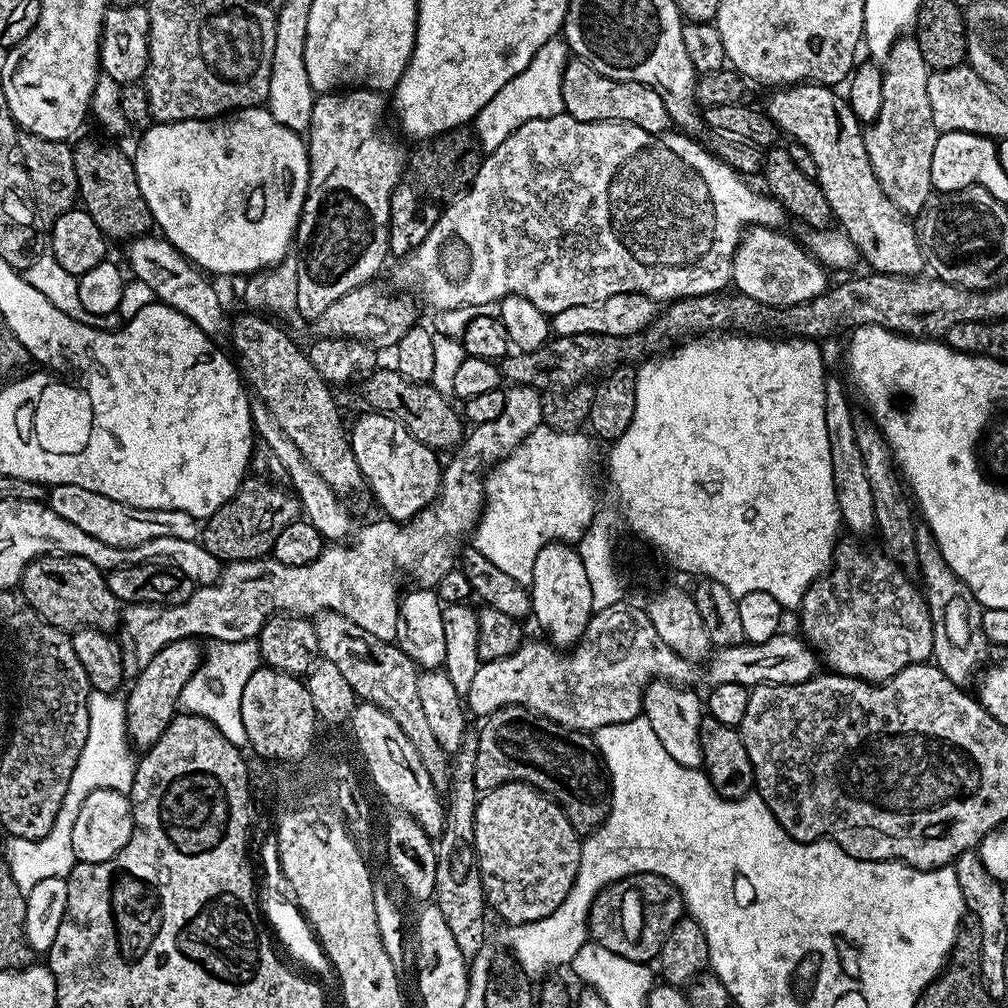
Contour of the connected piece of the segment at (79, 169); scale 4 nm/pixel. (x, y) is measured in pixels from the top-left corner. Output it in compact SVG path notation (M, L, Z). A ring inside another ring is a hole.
M82 140L73 145L73 158L74 168L76 168L78 196L83 201L82 207L84 211L90 214L90 218L94 218L98 230L102 230L105 237L135 238L145 235L153 227L154 221L150 214L150 206L146 206L146 202L142 198L141 190L138 187L135 163L129 155L127 157L118 148L104 148L90 140Z

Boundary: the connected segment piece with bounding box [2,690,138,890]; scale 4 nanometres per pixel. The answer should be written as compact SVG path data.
M89 691L88 694L88 733L86 742L80 751L78 762L74 766L74 774L70 778L70 786L62 798L62 806L58 810L58 818L54 818L54 826L50 832L37 840L27 840L17 836L8 836L4 844L3 863L7 864L10 874L14 874L14 882L19 888L29 890L46 878L66 878L73 864L77 863L72 845L72 823L82 806L84 799L94 790L114 790L131 793L137 757L130 751L130 741L124 717L124 700L116 694Z

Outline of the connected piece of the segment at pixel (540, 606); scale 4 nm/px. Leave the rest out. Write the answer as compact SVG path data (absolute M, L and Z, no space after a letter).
M553 542L540 553L534 562L534 578L530 585L532 593L531 615L536 616L538 623L544 627L543 635L556 646L574 646L584 636L586 626L592 621L592 599L590 598L590 582L586 579L586 566L582 566L582 558L575 547L563 542Z

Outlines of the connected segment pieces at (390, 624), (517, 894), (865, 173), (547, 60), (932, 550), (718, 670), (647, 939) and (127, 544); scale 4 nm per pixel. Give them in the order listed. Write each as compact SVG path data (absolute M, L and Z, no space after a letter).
M514 384L507 390L508 393L503 393L499 414L477 423L473 427L477 428L467 433L462 445L464 453L454 457L449 464L447 461L443 465L440 474L440 495L417 516L413 516L407 522L380 518L377 524L366 525L356 541L353 539L347 546L325 547L320 556L306 566L286 566L271 558L233 560L221 571L216 583L199 585L190 594L190 598L186 598L186 602L174 606L129 604L123 609L122 623L118 628L118 643L121 649L125 653L132 652L133 658L140 660L141 665L145 665L150 662L150 658L154 658L154 654L158 654L158 650L162 650L162 646L170 646L170 642L175 640L209 636L207 639L212 642L242 642L259 637L264 623L277 613L312 618L318 612L337 612L350 618L350 622L362 626L362 630L370 630L374 638L395 641L400 617L396 568L400 572L409 572L416 579L417 585L434 586L440 581L442 574L457 567L466 544L464 539L467 536L469 539L477 520L480 519L480 513L484 510L484 476L481 473L508 457L533 430L544 424L544 396L541 389L532 388L529 384Z
M506 782L494 790L483 793L477 799L474 814L474 842L478 866L482 874L484 899L487 907L492 908L508 923L533 924L558 910L574 886L578 874L578 862L582 851L581 833L574 830L570 818L561 810L556 801L534 786L518 782Z
M811 82L784 86L773 92L776 93L766 103L768 117L785 137L792 136L788 138L810 150L810 158L814 158L814 166L818 166L818 174L814 178L820 183L822 194L826 194L826 202L830 202L833 221L838 225L839 231L845 232L850 242L854 242L863 263L865 260L871 271L885 272L887 276L919 277L923 273L920 271L925 271L926 265L920 240L916 237L916 225L902 210L898 210L898 206L894 206L894 202L890 202L890 198L886 198L866 154L864 128L848 105L847 99L841 93L839 96L836 93L839 91L833 90L827 84Z
M563 39L548 40L538 50L538 54L534 54L530 66L526 66L522 74L510 78L510 82L506 82L506 86L502 86L502 90L498 90L498 94L494 94L494 98L490 98L486 106L482 106L474 121L474 131L485 153L502 146L502 142L506 142L506 138L510 138L510 134L514 134L518 126L538 118L558 116L564 112L562 78L569 59L568 45Z
M924 526L917 527L916 530L916 568L924 579L922 591L928 601L928 613L934 630L931 659L950 682L968 686L966 684L971 682L972 675L981 671L980 663L983 662L984 656L986 660L986 653L990 648L982 630L984 609L974 598L966 582L962 582L962 578L958 578L958 574L954 574L954 570L946 566L946 558L942 558L936 540Z
M777 634L757 644L745 642L713 651L707 661L709 685L715 686L726 682L745 686L797 684L811 680L818 672L817 653L811 644L805 642L799 635L796 636Z
M646 872L615 880L598 893L588 912L588 934L613 954L622 954L630 962L648 964L659 957L666 938L685 916L684 895L666 877Z
M73 484L51 485L46 492L46 503L58 518L74 522L74 526L78 526L78 530L86 530L90 538L98 538L98 542L106 542L106 546L115 548L133 548L154 538L196 540L198 536L197 517L182 510L146 510L126 506L122 502L114 502L114 498L106 498L94 490L82 490L82 486Z

